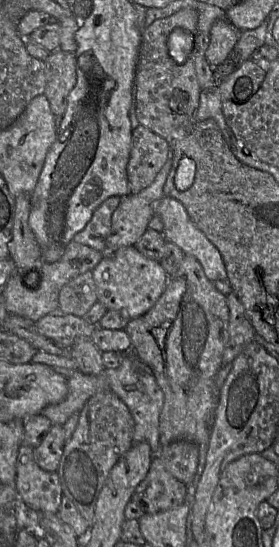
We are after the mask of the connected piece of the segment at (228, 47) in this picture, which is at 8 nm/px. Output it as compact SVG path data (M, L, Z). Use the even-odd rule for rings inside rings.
M220 19L212 25L205 58L213 68L229 58L240 37L240 32L227 19Z

